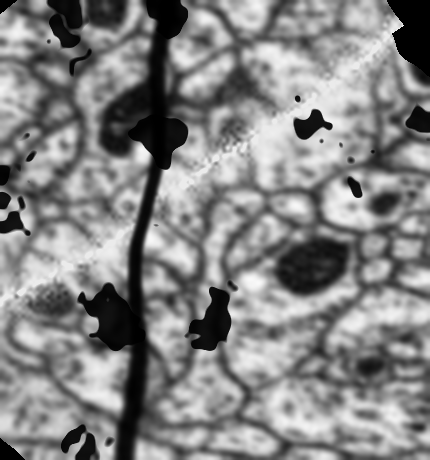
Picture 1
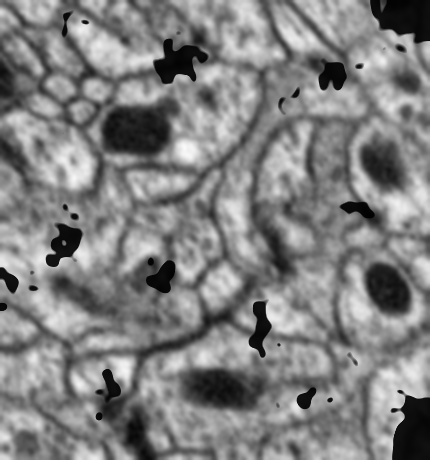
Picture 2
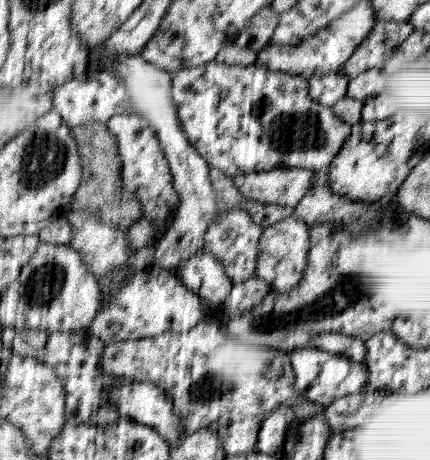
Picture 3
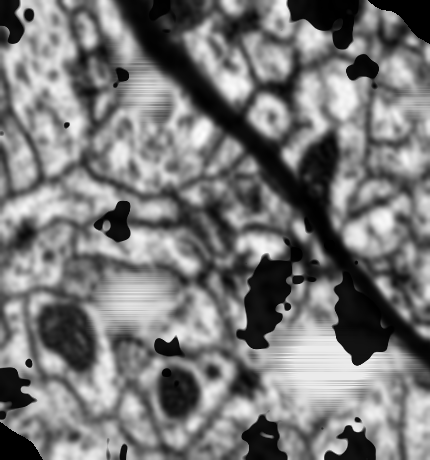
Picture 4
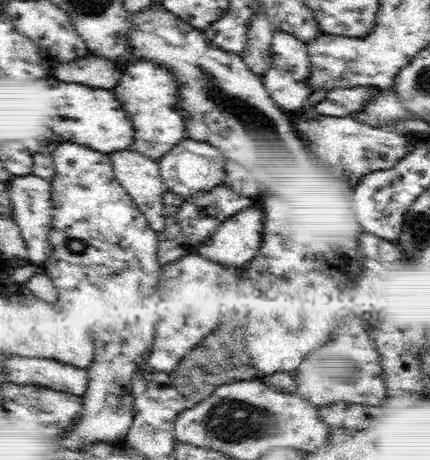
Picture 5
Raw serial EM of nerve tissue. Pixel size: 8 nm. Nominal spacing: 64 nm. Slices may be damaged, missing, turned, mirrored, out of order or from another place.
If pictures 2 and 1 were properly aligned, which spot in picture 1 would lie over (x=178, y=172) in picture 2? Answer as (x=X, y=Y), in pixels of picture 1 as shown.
(x=247, y=257)

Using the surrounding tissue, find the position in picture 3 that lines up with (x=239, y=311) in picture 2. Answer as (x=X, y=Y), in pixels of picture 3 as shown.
(x=190, y=311)

